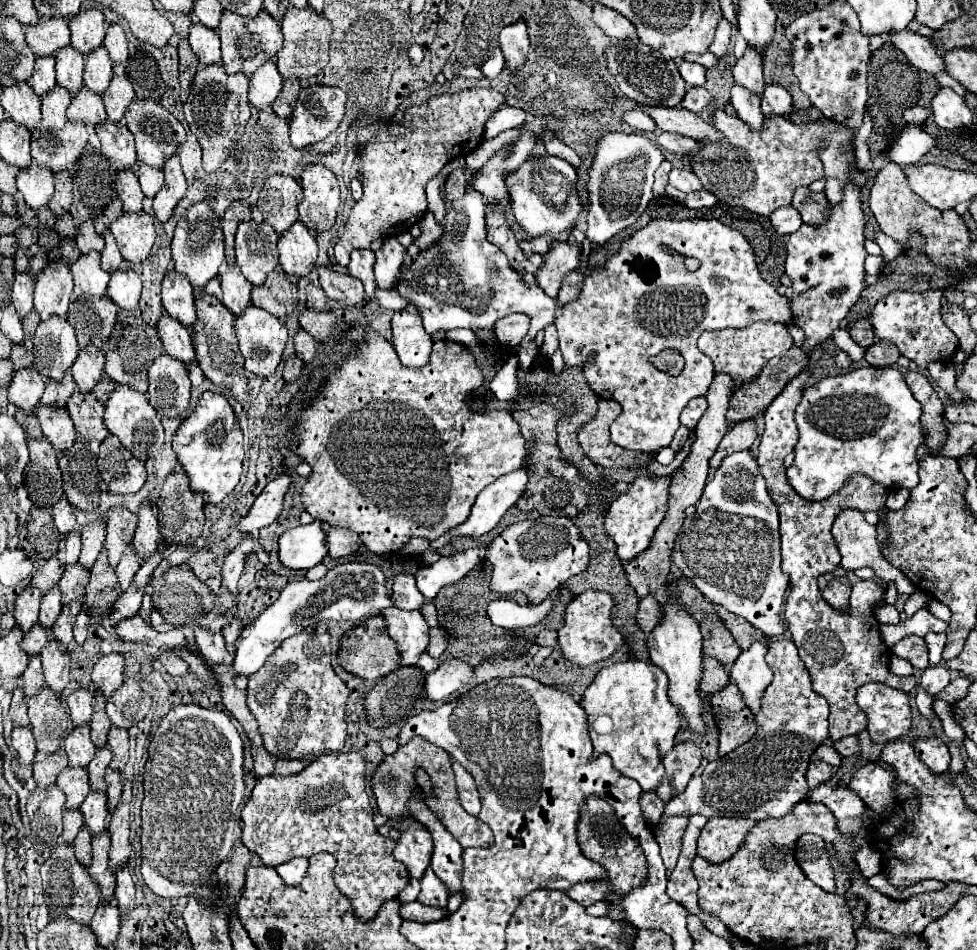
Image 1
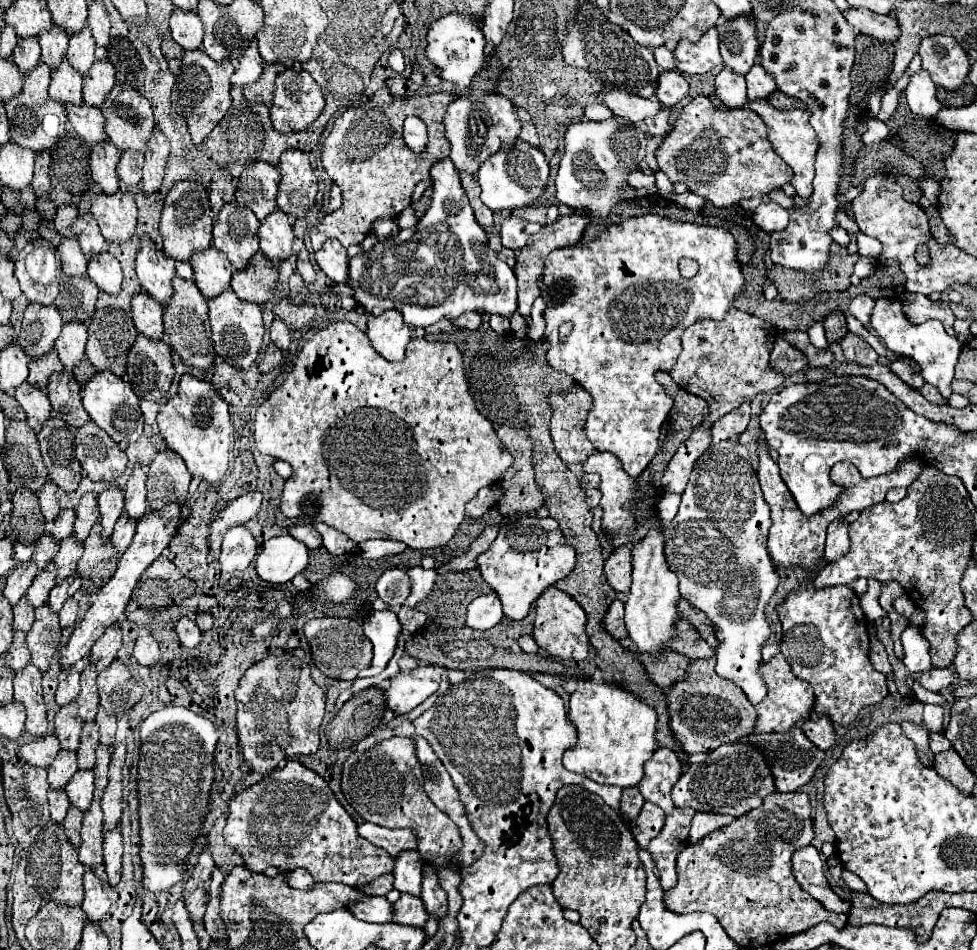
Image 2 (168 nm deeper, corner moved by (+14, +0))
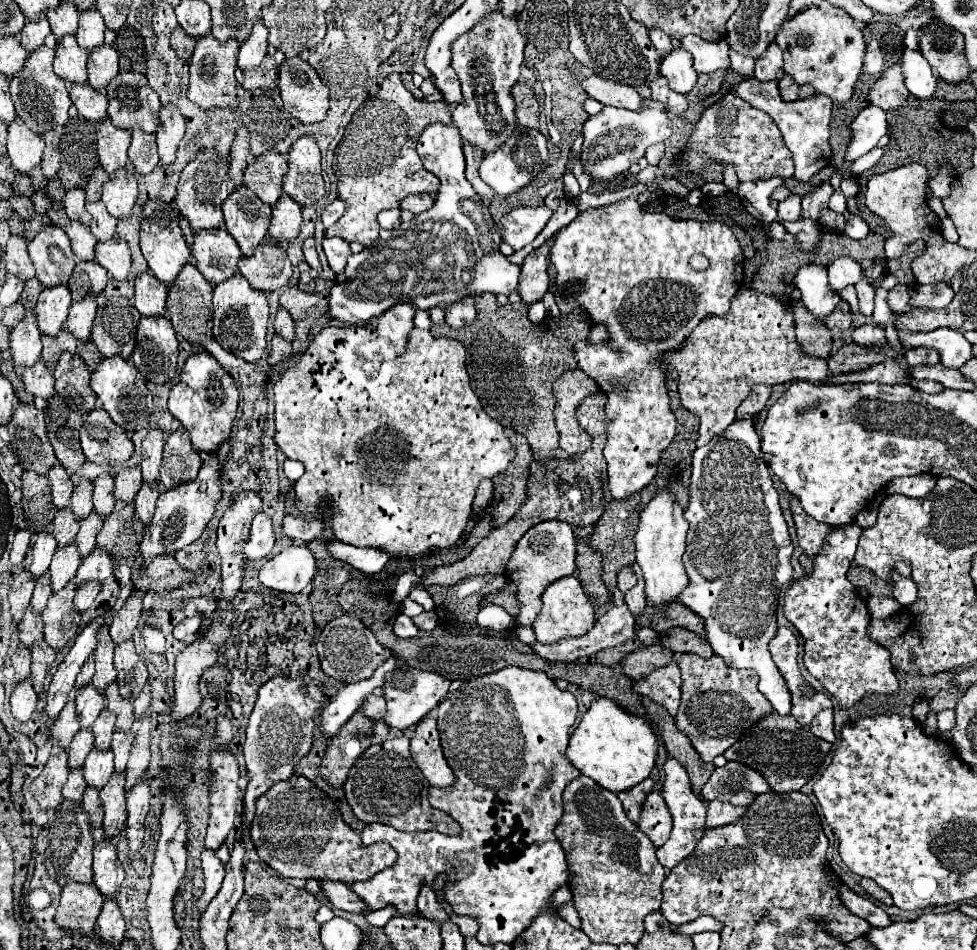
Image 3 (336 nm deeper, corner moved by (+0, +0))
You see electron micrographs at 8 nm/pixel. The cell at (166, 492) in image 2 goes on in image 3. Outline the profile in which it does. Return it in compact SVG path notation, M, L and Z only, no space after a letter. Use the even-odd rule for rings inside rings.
M182 426L166 436L164 456L160 466L160 482L166 488L194 480L200 466L202 466L200 454L192 448L192 442L188 440L188 432L184 432Z

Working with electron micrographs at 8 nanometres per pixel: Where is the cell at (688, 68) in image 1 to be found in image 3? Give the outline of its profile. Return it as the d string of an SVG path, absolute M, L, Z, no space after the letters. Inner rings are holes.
M650 30L650 40L652 40L652 44L662 52L662 54L666 54L666 52L670 52L672 50L672 44L670 44L670 36L666 36L662 30Z

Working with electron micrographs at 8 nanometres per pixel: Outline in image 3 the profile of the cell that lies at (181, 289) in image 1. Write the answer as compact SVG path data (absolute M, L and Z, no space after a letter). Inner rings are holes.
M148 200L142 206L142 222L140 222L140 248L142 254L148 262L148 268L154 272L154 276L164 282L172 284L182 266L190 258L190 250L186 246L186 240L182 236L180 224L178 224L178 214L172 204L160 202L160 200Z

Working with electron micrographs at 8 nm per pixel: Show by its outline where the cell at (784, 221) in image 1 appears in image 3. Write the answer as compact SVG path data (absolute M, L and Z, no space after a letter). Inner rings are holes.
M790 194L786 200L778 204L778 216L782 220L798 220L800 218L800 196Z

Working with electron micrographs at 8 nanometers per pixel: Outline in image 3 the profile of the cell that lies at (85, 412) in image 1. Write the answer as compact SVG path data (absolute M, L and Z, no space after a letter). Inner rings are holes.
M62 352L54 368L54 378L56 392L72 410L86 414L96 408L96 394L90 388L90 370L78 354Z

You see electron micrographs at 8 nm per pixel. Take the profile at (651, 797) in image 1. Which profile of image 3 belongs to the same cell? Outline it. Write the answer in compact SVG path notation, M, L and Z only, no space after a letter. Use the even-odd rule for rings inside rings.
M648 778L644 782L640 782L636 788L630 788L630 790L624 790L624 792L618 794L618 798L620 798L622 806L624 806L624 812L632 822L636 822L640 818L644 798L646 798L648 792L652 792L652 786L654 786L654 780Z

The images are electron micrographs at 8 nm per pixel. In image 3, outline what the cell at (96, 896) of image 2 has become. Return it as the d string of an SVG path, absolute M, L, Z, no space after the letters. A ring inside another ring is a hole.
M100 840L94 846L94 880L98 890L106 898L114 898L122 880L124 880L124 868L118 860L116 846L110 840Z

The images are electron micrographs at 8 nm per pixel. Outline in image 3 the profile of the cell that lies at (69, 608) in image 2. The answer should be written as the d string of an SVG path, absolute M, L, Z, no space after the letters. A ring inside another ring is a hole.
M88 582L88 584L82 584L78 590L76 590L76 596L74 596L74 606L80 610L80 612L86 612L90 606L92 606L92 602L94 602L94 598L98 596L98 592L100 592L100 582Z

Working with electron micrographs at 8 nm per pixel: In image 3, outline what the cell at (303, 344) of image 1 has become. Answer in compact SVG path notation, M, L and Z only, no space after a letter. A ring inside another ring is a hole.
M280 308L280 310L276 312L276 318L274 318L274 330L276 330L282 338L286 338L288 342L294 340L294 320L292 320L292 316L288 314L288 310Z

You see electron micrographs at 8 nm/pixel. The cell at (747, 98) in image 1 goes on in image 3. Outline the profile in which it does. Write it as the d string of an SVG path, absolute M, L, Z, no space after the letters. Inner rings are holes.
M730 48L730 68L738 74L742 74L744 78L752 78L754 76L754 58L740 54L736 50Z

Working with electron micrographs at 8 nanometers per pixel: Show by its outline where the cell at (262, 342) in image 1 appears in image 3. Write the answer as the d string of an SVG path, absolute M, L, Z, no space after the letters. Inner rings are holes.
M236 274L224 280L222 284L214 286L212 308L214 308L214 338L218 340L218 344L226 352L232 352L234 356L246 362L260 360L266 348L266 322L270 314L266 292L254 290L248 284L248 280L244 280L244 276Z

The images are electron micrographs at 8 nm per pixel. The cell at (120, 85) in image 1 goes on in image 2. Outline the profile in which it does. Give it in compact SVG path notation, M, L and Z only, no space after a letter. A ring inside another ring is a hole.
M108 60L104 62L94 62L94 66L88 70L88 74L84 74L84 88L82 88L82 96L84 102L88 106L100 108L106 100L106 96L110 94L110 90L114 88L116 78L114 78L114 68Z

